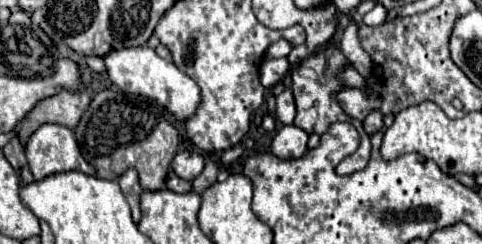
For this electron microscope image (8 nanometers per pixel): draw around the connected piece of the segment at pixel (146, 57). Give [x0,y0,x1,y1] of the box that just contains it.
[103,45,201,123]

